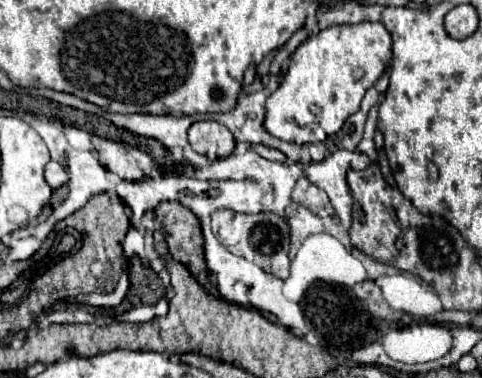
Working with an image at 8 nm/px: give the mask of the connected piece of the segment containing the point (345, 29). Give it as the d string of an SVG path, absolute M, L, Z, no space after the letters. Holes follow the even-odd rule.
M358 22L358 24L342 24L320 30L316 36L306 38L290 58L288 72L278 86L278 90L266 102L266 120L264 128L282 140L290 140L296 144L304 142L322 142L330 134L336 134L346 118L360 108L360 100L364 92L384 74L386 64L390 62L392 38L388 30L380 22ZM356 68L364 68L364 78L358 82L352 80L352 72ZM316 104L320 114L312 114L310 108ZM290 120L306 120L304 126L296 122L300 132L296 136L288 136Z

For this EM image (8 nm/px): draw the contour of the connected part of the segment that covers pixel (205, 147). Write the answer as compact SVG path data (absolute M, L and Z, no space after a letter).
M214 120L194 122L188 128L188 142L198 154L210 160L226 158L236 146L234 138L230 136L230 130Z

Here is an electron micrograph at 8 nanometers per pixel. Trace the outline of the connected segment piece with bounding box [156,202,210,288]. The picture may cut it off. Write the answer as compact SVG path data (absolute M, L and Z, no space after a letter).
M162 202L156 208L156 218L162 224L172 258L182 262L204 288L210 288L204 260L204 236L192 210L178 202Z

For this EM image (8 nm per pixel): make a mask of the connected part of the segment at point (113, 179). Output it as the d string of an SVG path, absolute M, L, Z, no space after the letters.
M74 150L74 152L68 152L68 154L66 154L66 160L64 160L64 166L66 166L66 170L68 170L68 174L70 174L70 182L68 182L70 194L68 194L68 198L66 198L58 208L54 208L54 212L50 214L50 218L48 218L44 224L32 222L32 224L26 226L24 230L20 230L20 236L34 236L34 238L38 236L40 240L44 240L44 238L48 236L48 232L56 226L56 222L60 222L60 220L68 218L70 214L74 214L76 210L80 210L92 196L102 194L102 192L112 194L118 183L121 182L121 179L116 174L110 173L109 170L98 162L98 158L94 156L94 152L76 152L76 150Z

